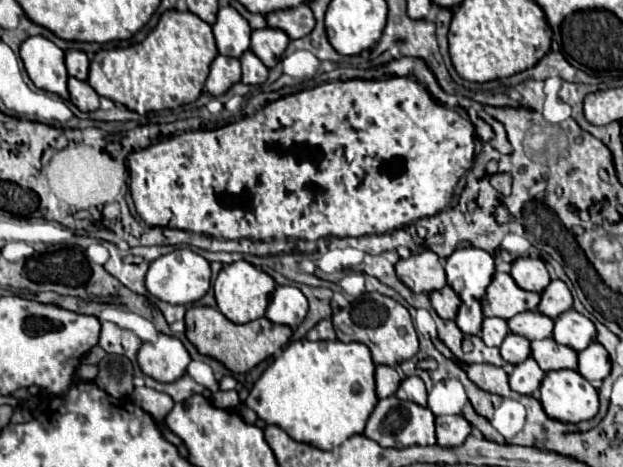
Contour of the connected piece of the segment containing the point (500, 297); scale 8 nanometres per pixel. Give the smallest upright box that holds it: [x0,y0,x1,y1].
[481,273,541,319]

